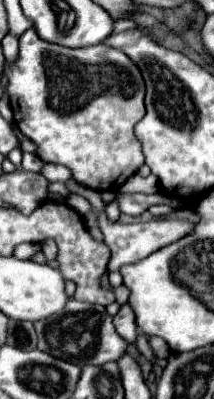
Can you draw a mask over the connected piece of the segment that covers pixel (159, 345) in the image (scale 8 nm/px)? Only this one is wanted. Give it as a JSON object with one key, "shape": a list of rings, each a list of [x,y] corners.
{"shape":[[[152,336],[152,338],[150,338],[150,348],[156,352],[158,358],[168,358],[168,356],[170,356],[170,348],[168,348],[168,344],[166,344],[162,338]]]}

